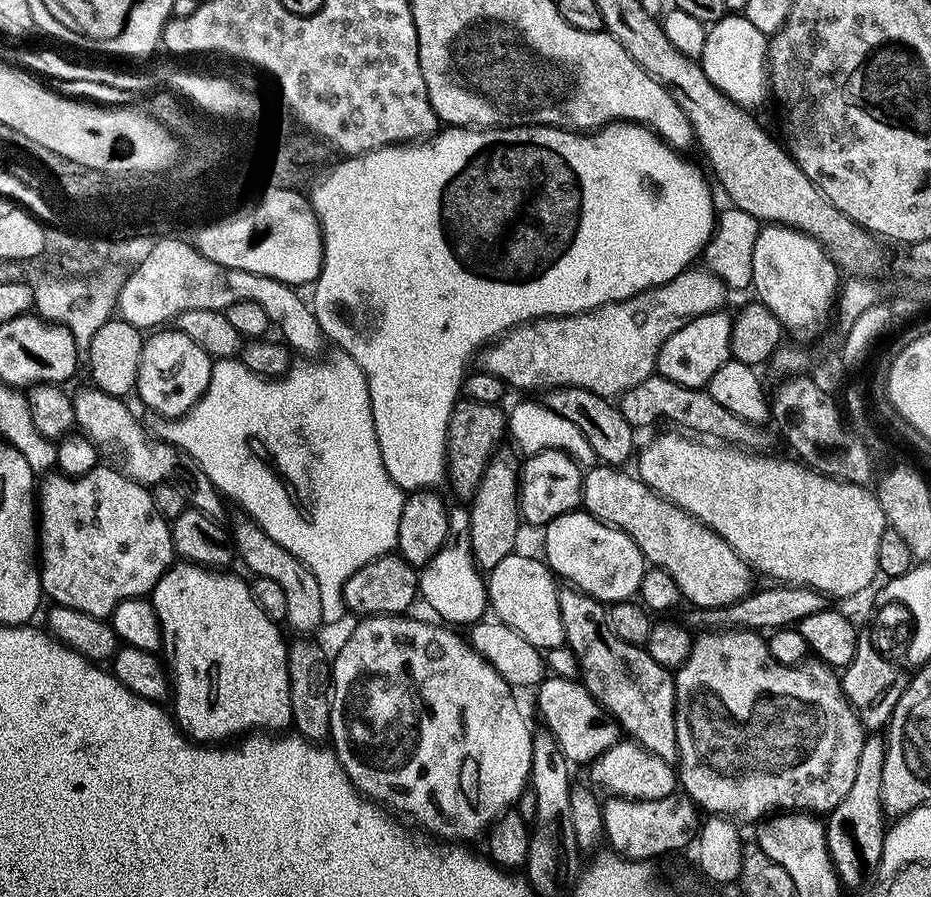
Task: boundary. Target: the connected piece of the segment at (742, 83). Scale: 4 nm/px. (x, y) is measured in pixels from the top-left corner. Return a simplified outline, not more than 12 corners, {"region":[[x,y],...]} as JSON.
{"region":[[743,14],[705,32],[714,87],[756,110],[770,96],[769,37]]}

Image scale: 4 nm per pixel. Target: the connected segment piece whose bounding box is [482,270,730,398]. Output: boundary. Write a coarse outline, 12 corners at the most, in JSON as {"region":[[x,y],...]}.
{"region":[[682,271],[517,324],[483,349],[516,388],[619,398],[670,334],[730,295]]}

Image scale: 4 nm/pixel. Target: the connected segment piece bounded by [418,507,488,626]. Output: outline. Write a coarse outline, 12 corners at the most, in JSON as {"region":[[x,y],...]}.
{"region":[[465,509],[421,569],[421,599],[452,626],[487,611]]}

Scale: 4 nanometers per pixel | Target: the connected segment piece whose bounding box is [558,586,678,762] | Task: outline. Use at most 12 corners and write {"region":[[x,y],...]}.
{"region":[[559,589],[588,693],[635,743],[675,761],[676,682],[647,647]]}

